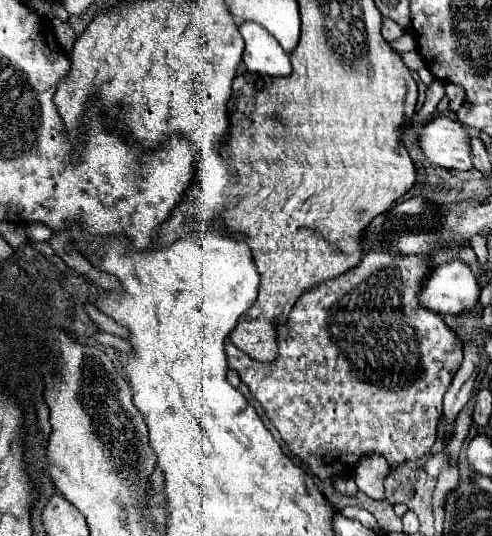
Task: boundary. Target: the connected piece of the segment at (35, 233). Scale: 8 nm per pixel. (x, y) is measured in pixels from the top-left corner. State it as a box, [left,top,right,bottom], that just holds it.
[26,222,53,242]

